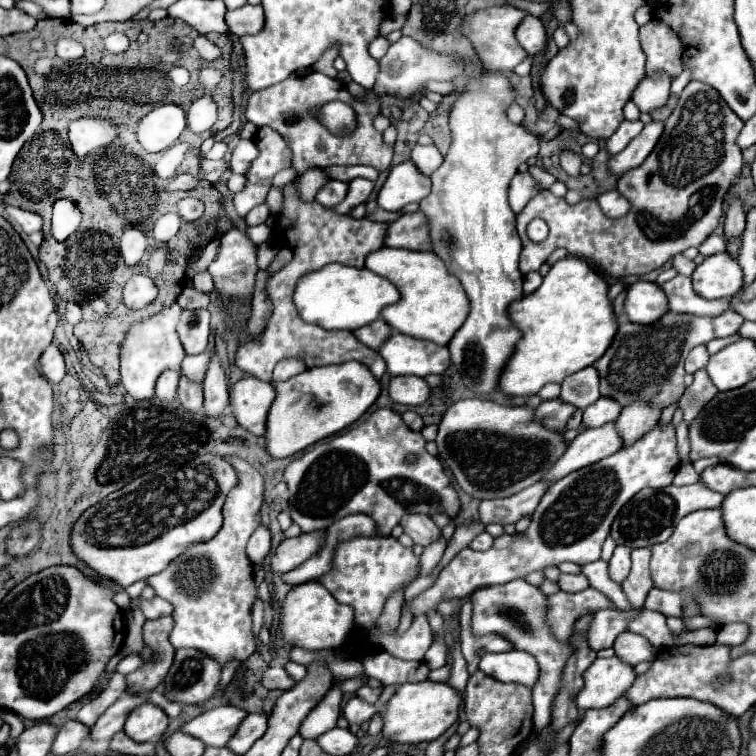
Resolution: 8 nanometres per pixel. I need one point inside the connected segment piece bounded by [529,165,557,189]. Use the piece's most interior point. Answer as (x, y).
(544, 179)

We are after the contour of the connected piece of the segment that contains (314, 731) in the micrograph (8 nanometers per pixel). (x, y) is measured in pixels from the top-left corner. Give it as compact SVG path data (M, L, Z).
M339 677L333 679L333 687L327 691L327 695L323 697L323 701L301 723L299 735L303 739L313 739L315 741L325 731L337 727L337 719L341 715L341 699L343 699L341 681L343 679L339 679Z

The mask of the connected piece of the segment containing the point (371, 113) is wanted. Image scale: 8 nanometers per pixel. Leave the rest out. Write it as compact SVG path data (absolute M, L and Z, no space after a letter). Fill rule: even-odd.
M309 73L303 77L289 77L285 81L281 81L279 85L255 91L249 97L249 105L247 105L247 119L257 125L269 125L271 129L275 129L291 147L293 151L293 169L297 171L297 175L301 175L307 169L319 167L331 167L331 165L371 165L377 171L385 171L391 165L393 159L393 147L385 145L381 139L381 133L373 127L373 119L379 115L381 105L379 99L375 97L375 93L367 91L365 101L355 99L347 87L339 81L339 79L331 79L323 73ZM329 101L343 101L347 105L351 105L357 113L357 129L347 137L347 139L337 139L335 135L331 135L319 121L315 121L311 117L311 109L325 105Z

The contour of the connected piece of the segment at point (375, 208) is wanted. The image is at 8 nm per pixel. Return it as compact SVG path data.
M369 201L367 203L367 217L371 221L395 221L395 217L403 215L403 211L397 211L397 213L391 213L391 211L385 211L385 209L379 209L379 205L375 201Z

